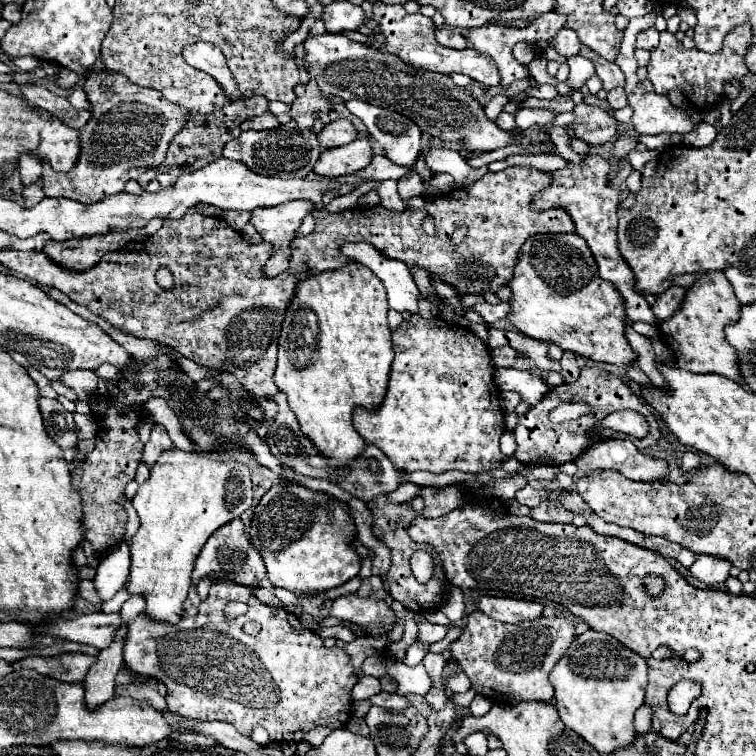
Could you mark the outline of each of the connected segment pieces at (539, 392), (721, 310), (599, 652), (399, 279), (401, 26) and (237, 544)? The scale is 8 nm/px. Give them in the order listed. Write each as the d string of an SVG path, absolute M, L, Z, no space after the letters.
M495 369L495 383L501 391L515 391L521 397L521 403L533 407L537 405L549 387L541 381L539 375L527 373L521 369Z
M709 271L699 275L697 281L687 287L687 297L683 299L683 305L679 305L673 317L659 323L661 335L667 335L667 345L677 357L677 365L693 373L717 373L743 383L737 367L735 349L731 349L723 333L723 327L739 317L739 309L741 303L737 301L731 283L723 275L723 271Z
M589 629L575 637L549 673L549 681L555 689L555 705L561 721L599 753L611 753L615 747L633 741L633 715L643 705L647 685L647 663L643 657L611 635Z
M347 243L339 251L345 257L351 257L353 261L363 263L381 279L381 283L385 285L391 309L417 313L419 289L405 263L395 261L391 257L383 257L383 253L379 253L373 245L367 245L367 243Z
M377 1L373 5L373 19L377 21L377 31L383 39L383 49L395 57L399 57L403 63L411 65L413 69L425 69L435 73L463 73L475 81L481 81L485 85L497 85L499 83L499 71L495 61L489 55L483 55L471 47L457 51L443 47L435 41L435 27L433 21L421 13L409 15L403 5L385 5Z
M233 519L227 525L219 527L205 543L203 551L197 557L195 569L193 569L193 583L197 583L201 577L215 573L217 579L223 581L233 581L239 585L259 585L261 579L265 577L265 565L263 559L259 555L259 551L249 543L245 529L243 529L243 521L241 519Z

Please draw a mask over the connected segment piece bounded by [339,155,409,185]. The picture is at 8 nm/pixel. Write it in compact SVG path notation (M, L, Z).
M375 155L371 159L371 165L355 175L351 175L349 179L339 179L339 183L359 183L365 179L375 179L375 181L385 181L385 179L401 179L409 169L407 167L399 167L395 163L391 163L387 157L383 155Z

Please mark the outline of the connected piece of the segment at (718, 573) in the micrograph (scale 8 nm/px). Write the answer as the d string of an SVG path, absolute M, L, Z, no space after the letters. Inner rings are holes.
M699 555L697 561L689 567L691 575L699 579L707 587L723 585L731 571L731 561L723 561L723 557L703 557Z

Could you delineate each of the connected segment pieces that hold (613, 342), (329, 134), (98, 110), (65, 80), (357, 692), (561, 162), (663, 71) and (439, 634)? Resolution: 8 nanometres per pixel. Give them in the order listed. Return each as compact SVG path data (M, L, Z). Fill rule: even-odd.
M545 233L529 237L523 247L519 249L517 265L513 271L513 277L509 281L511 287L511 313L507 319L513 323L513 327L529 335L533 339L553 341L561 349L571 351L575 355L589 357L593 361L605 361L613 365L629 365L637 359L637 355L631 351L627 339L625 339L625 307L623 299L619 297L617 289L603 281L599 277L593 253L589 251L589 245L579 237L577 233Z
M337 119L331 121L323 127L323 131L315 133L319 137L319 143L323 147L339 147L339 145L347 145L351 141L357 139L357 129L353 127L351 121L347 119Z
M95 71L91 73L85 83L83 91L87 95L87 101L91 103L91 121L83 129L79 129L79 143L81 153L79 161L73 165L69 173L55 173L47 161L41 161L43 165L43 191L47 197L69 197L81 203L95 203L101 201L107 195L121 193L129 181L131 169L149 169L157 167L165 161L165 151L169 141L175 137L175 133L185 125L187 121L187 109L169 103L159 91L137 87L131 81L127 81L125 75L115 71Z
M60 68L60 71L57 74L57 84L63 89L72 88L79 79L80 77L76 72L66 68Z
M359 677L359 681L355 683L353 691L351 691L351 699L353 701L359 701L359 699L369 699L373 695L377 695L381 691L381 685L379 685L379 679L375 677Z
M558 154L511 155L490 163L490 172L496 173L510 166L530 166L542 172L554 171L567 166L567 161Z
M737 25L731 33L727 33L723 41L723 49L715 55L699 51L699 49L685 49L681 41L669 31L661 33L659 47L651 51L651 59L647 63L647 79L653 83L655 93L669 93L671 89L681 91L697 109L705 111L715 107L723 93L725 85L733 81L741 81L743 77L751 75L745 65L747 49L751 47L751 25Z
M423 617L417 621L417 627L419 627L419 635L417 635L417 643L435 643L435 641L441 641L445 635L447 635L447 627L443 625L433 625L429 621L425 621Z

